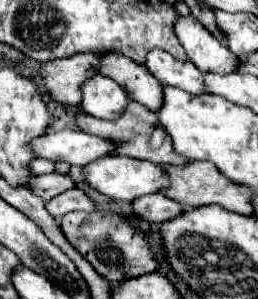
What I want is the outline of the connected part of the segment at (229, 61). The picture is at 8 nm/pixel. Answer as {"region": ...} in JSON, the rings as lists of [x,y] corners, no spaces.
{"region":[[[194,16],[178,18],[174,30],[188,58],[200,72],[230,74],[238,70],[238,56],[234,56],[224,42],[216,40],[206,28],[202,28]]]}

